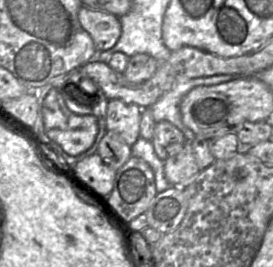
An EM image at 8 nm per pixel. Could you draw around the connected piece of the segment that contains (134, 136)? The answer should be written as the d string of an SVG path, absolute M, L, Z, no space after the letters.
M119 99L108 101L106 129L117 133L121 140L132 146L140 137L142 109L135 104L127 104Z

